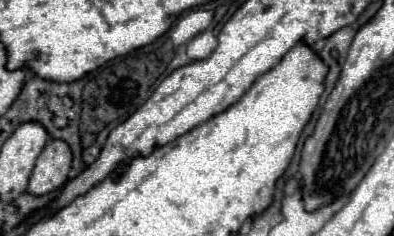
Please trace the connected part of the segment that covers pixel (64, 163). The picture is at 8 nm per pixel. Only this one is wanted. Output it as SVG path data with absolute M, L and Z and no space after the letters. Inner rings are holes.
M50 140L36 160L34 172L30 176L28 194L50 194L64 186L68 180L68 170L72 164L70 146L64 140Z

